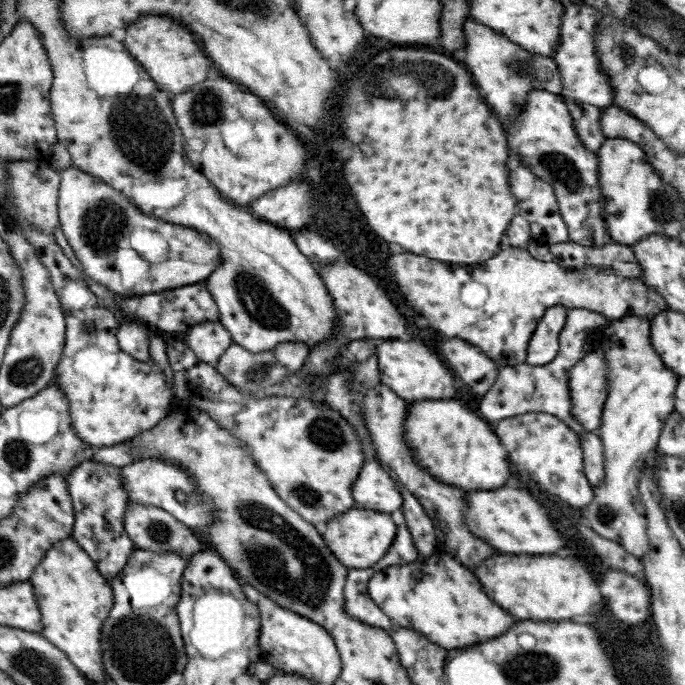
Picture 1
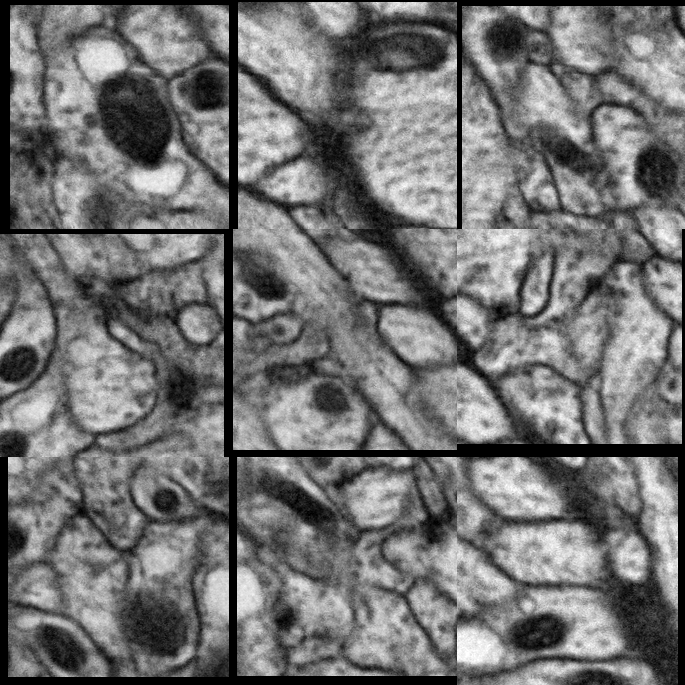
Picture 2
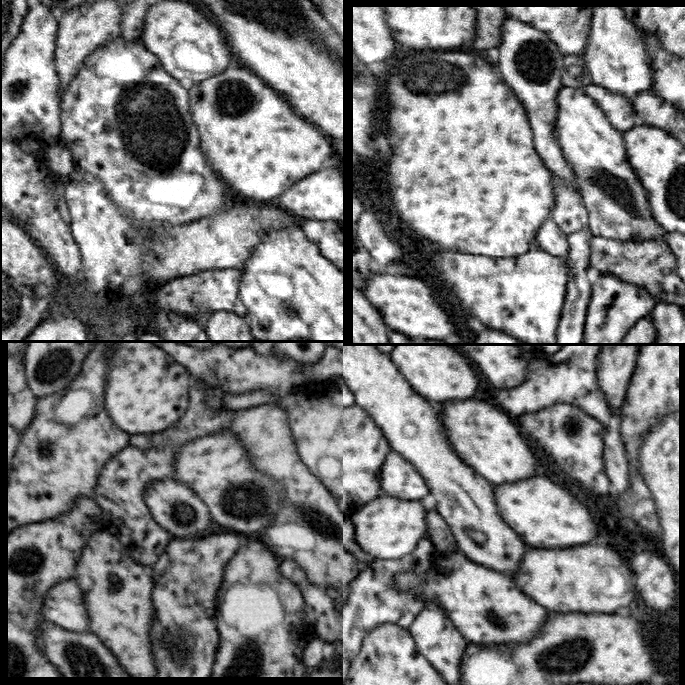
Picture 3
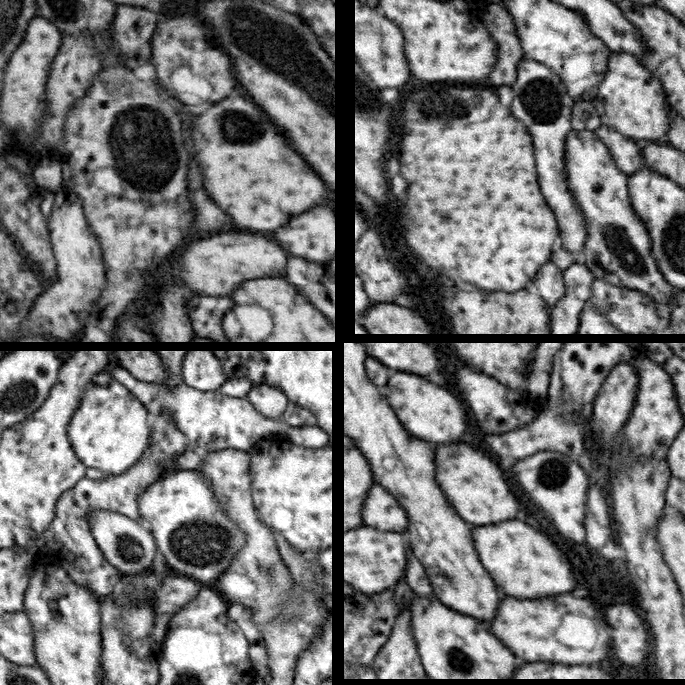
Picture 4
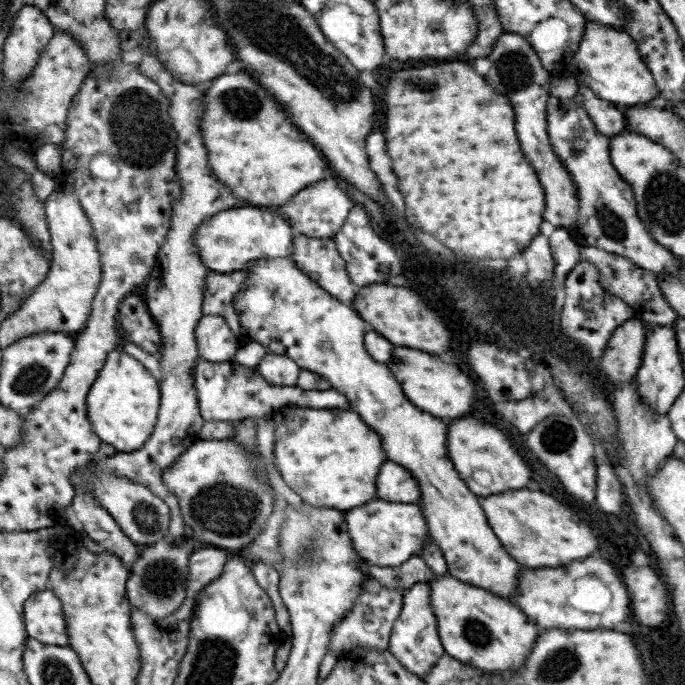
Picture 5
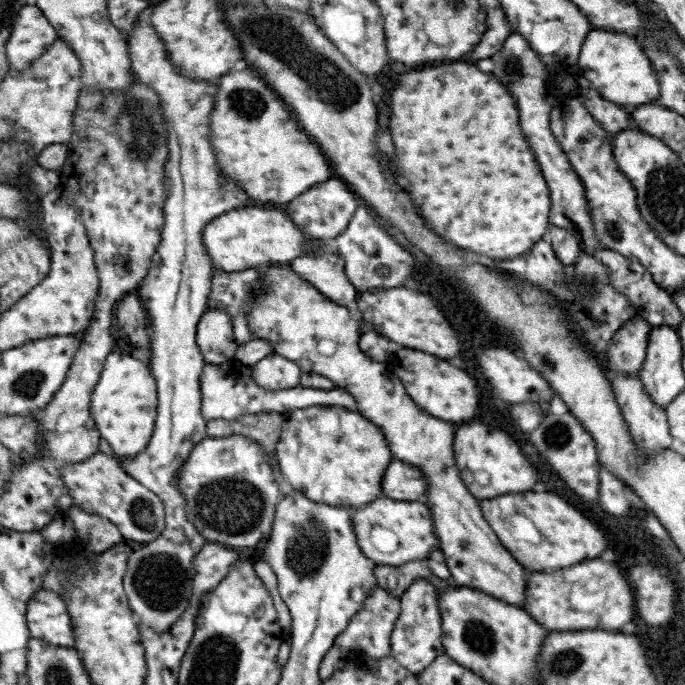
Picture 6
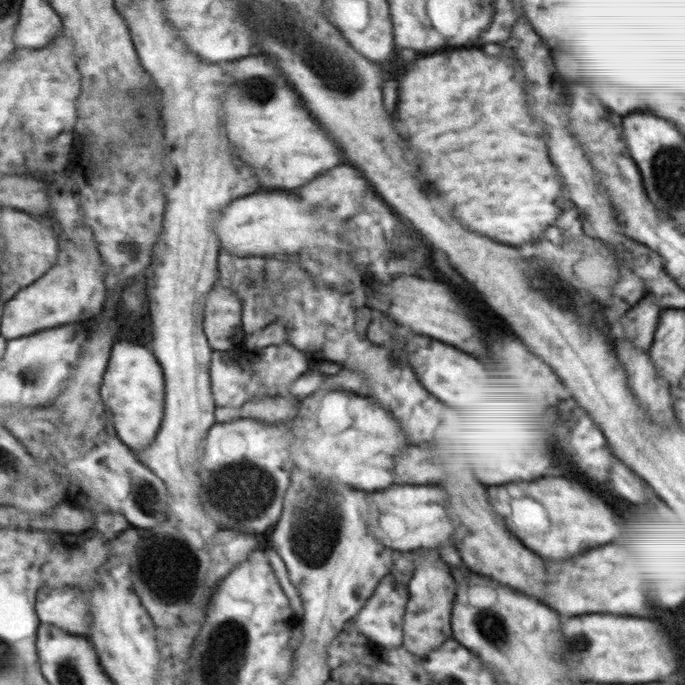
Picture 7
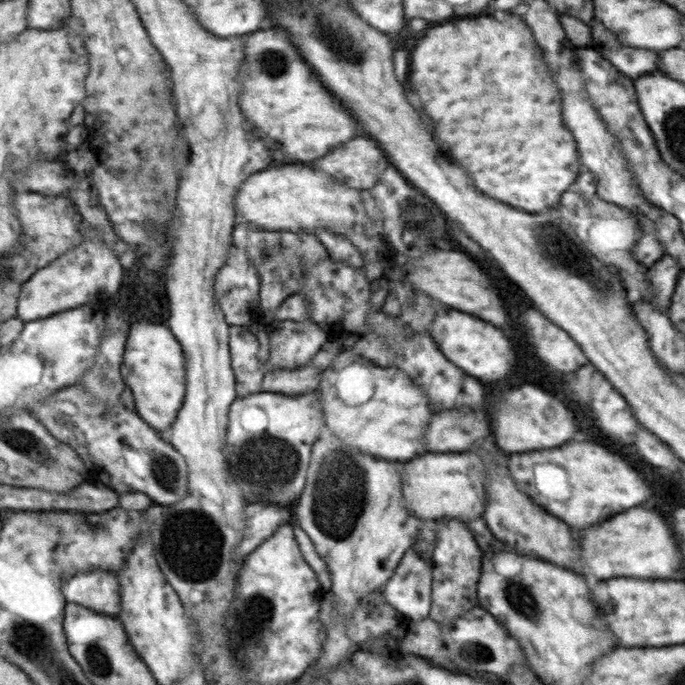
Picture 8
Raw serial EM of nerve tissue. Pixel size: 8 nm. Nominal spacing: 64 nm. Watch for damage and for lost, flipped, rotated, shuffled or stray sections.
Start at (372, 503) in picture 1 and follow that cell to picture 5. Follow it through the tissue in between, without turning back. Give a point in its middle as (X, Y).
(396, 483)

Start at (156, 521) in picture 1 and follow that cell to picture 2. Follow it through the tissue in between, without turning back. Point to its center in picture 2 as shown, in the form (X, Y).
(162, 498)

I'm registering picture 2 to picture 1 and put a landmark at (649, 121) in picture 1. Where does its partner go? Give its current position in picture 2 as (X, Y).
(638, 86)

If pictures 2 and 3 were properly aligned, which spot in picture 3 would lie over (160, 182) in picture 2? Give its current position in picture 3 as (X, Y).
(177, 191)

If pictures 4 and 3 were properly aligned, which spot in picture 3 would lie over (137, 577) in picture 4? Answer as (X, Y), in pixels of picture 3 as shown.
(190, 539)

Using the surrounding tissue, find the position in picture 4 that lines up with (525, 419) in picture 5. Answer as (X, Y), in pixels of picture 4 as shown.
(521, 453)

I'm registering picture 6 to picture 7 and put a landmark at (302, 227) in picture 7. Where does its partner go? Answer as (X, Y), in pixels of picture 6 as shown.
(296, 241)

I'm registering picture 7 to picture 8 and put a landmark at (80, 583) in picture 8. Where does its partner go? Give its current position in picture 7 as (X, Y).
(54, 602)

